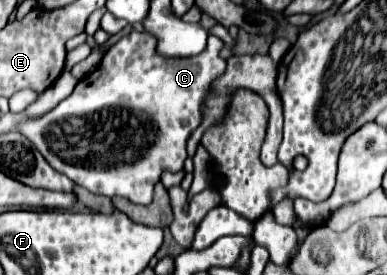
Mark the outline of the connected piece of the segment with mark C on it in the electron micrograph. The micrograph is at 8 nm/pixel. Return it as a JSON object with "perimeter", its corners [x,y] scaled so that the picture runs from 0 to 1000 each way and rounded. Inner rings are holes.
{"perimeter":[[[341,116],[336,131],[315,138],[310,153],[300,153],[279,189],[274,204],[264,211],[264,225],[253,233],[253,255],[243,255],[238,269],[253,269],[253,284],[243,284],[233,305],[227,305],[227,276],[217,276],[202,313],[191,320],[191,335],[160,364],[140,400],[129,400],[124,415],[114,415],[109,429],[93,429],[93,436],[67,436],[47,458],[47,473],[103,545],[103,560],[129,589],[134,611],[145,611],[150,625],[160,625],[165,640],[176,640],[191,669],[222,684],[227,698],[238,705],[253,705],[253,713],[279,713],[279,720],[295,720],[295,713],[315,713],[315,720],[331,720],[336,735],[346,742],[362,742],[362,749],[382,749],[393,735],[393,713],[398,713],[398,676],[413,662],[419,647],[419,625],[465,625],[475,611],[475,582],[481,582],[481,516],[491,502],[491,487],[522,451],[522,415],[527,415],[527,378],[543,349],[543,327],[548,327],[548,305],[553,291],[563,291],[579,262],[584,262],[584,218],[568,204],[568,182],[579,175],[579,153],[558,131],[543,124],[537,138],[537,167],[522,196],[512,204],[496,204],[496,211],[424,211],[403,189],[403,167],[408,167],[408,145],[382,124],[382,116]]]}

